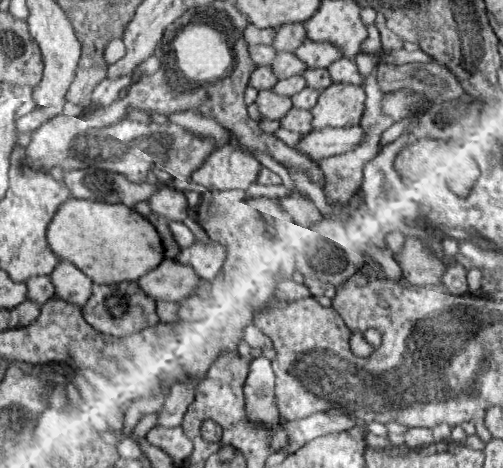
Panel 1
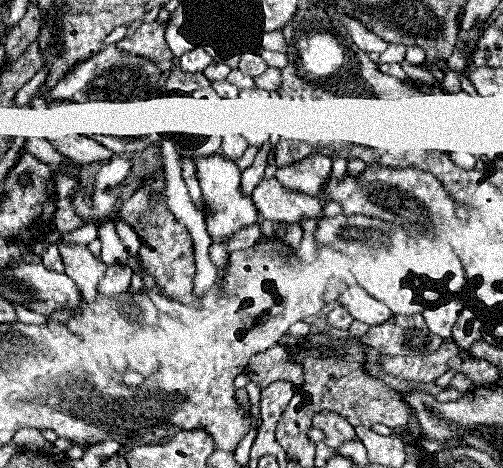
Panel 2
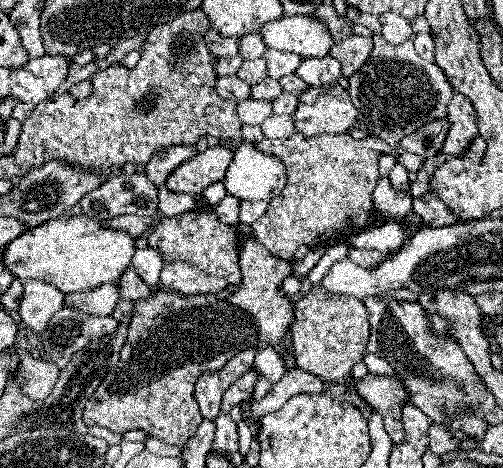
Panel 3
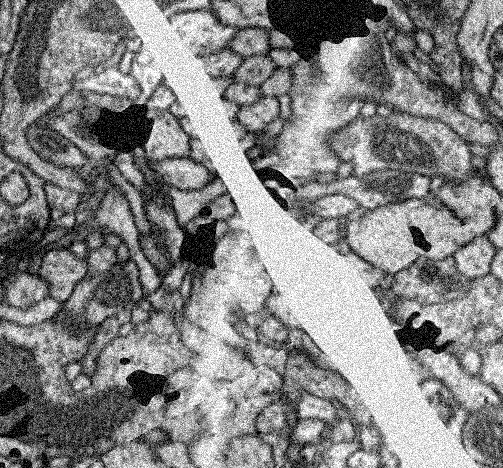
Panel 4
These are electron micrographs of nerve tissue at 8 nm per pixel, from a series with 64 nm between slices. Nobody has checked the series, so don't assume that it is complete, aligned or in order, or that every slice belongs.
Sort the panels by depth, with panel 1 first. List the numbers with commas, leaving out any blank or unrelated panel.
1, 4, 2, 3

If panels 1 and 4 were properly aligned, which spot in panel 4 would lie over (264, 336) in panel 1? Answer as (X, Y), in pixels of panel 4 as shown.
(172, 371)

